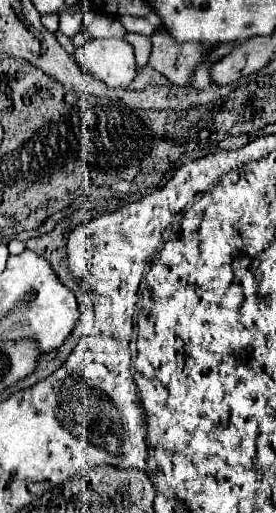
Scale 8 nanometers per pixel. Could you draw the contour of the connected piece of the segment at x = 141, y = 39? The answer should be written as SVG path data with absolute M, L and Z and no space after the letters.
M127 34L125 40L133 46L135 50L135 62L137 66L145 66L147 60L149 60L149 52L151 52L151 38L147 36L141 36L141 34Z

